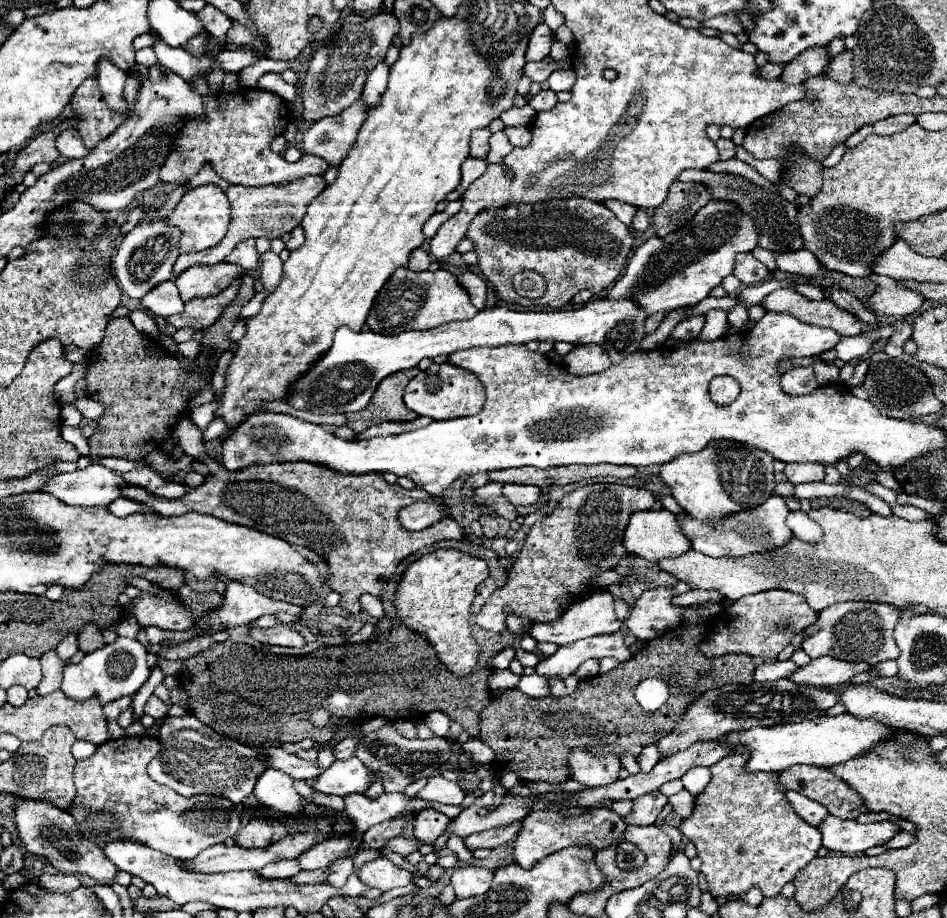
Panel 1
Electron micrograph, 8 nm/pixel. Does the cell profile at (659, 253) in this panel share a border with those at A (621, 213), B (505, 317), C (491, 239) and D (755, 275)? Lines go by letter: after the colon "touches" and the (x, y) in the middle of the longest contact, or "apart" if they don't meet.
A: apart
B: touches (629, 299)
C: touches (624, 268)
D: touches (735, 258)

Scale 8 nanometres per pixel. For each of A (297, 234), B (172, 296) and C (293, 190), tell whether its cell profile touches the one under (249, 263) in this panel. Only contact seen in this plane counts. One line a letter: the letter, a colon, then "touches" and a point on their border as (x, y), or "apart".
A: apart
B: apart
C: touches (237, 244)

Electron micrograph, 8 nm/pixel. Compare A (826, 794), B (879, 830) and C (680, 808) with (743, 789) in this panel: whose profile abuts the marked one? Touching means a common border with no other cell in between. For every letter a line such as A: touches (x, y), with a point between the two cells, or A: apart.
A: touches (780, 783)
B: touches (821, 836)
C: touches (692, 809)

